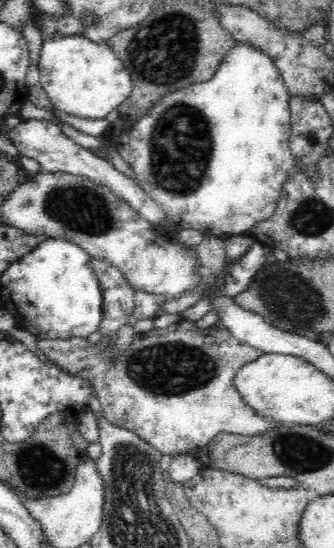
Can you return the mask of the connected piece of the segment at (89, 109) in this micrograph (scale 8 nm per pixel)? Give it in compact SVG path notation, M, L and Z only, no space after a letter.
M86 37L43 40L39 62L40 83L54 108L86 119L102 119L122 104L134 88L132 75L122 63L111 46L96 44Z

